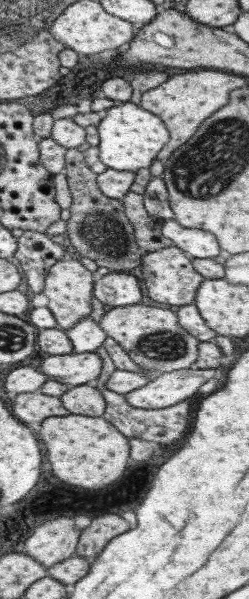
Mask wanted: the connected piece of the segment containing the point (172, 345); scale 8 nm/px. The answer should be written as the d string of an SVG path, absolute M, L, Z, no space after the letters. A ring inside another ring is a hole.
M139 303L107 307L97 323L105 336L112 338L128 354L130 360L143 370L154 370L161 374L177 369L193 368L198 355L199 341L180 328L177 315L168 309Z

